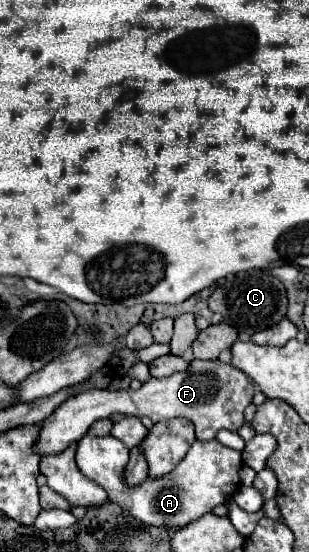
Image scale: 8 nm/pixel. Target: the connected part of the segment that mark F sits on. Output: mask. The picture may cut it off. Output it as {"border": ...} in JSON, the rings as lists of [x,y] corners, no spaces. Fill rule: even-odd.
{"border":[[[192,360],[184,372],[176,372],[170,378],[150,378],[138,390],[86,390],[70,396],[56,408],[56,412],[44,418],[36,440],[36,454],[40,458],[46,458],[62,452],[72,442],[78,442],[80,436],[88,432],[90,424],[100,418],[108,418],[114,412],[122,412],[126,416],[148,416],[152,422],[180,416],[194,424],[198,440],[212,440],[222,428],[238,432],[238,428],[244,424],[244,408],[252,402],[252,396],[252,380],[238,368],[232,368],[232,364]],[[212,370],[216,392],[212,392]]]}

